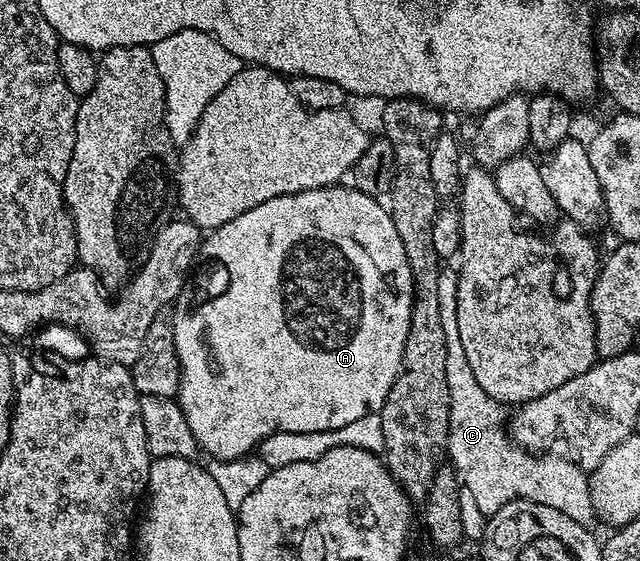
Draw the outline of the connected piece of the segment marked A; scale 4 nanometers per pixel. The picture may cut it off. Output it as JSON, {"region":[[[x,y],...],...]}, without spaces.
{"region":[[[340,183],[340,184],[337,184],[337,185],[327,185],[327,186],[325,186],[325,187],[324,187],[324,189],[310,189],[310,190],[309,190],[309,191],[301,191],[301,192],[300,192],[300,193],[294,193],[294,194],[293,194],[293,195],[281,195],[281,196],[280,196],[280,197],[278,197],[278,198],[277,198],[277,199],[269,199],[269,200],[268,200],[268,201],[266,201],[266,202],[265,202],[265,203],[261,203],[261,204],[260,204],[260,205],[258,205],[258,206],[257,206],[257,207],[253,207],[253,208],[252,208],[252,209],[250,209],[250,210],[249,210],[249,211],[245,211],[245,215],[237,215],[237,219],[229,219],[229,223],[225,223],[225,224],[224,224],[224,225],[223,225],[223,226],[221,226],[221,228],[219,228],[219,229],[216,229],[216,230],[214,230],[214,232],[212,232],[212,233],[211,233],[211,234],[210,234],[210,236],[208,236],[208,237],[207,237],[207,238],[206,238],[206,241],[208,241],[208,242],[209,242],[209,243],[210,243],[210,245],[211,245],[211,253],[215,253],[215,257],[219,257],[219,258],[221,258],[221,260],[223,260],[223,262],[225,262],[225,263],[226,263],[226,265],[227,265],[227,269],[228,269],[228,271],[230,271],[230,272],[231,272],[231,282],[229,282],[229,287],[228,287],[228,289],[227,289],[227,293],[226,293],[226,294],[225,294],[225,295],[224,295],[224,297],[219,297],[219,301],[211,301],[211,302],[210,302],[210,303],[208,303],[208,304],[206,304],[206,305],[204,305],[204,306],[202,306],[202,308],[200,308],[200,310],[199,310],[199,312],[198,312],[198,315],[197,315],[197,316],[196,316],[196,317],[195,317],[195,320],[194,320],[194,322],[193,322],[193,324],[189,324],[189,323],[184,323],[184,324],[183,324],[183,325],[182,325],[182,326],[181,326],[181,327],[179,327],[179,330],[177,330],[177,332],[176,332],[176,333],[175,333],[175,346],[176,346],[176,347],[177,347],[177,351],[178,351],[178,352],[179,352],[179,365],[180,365],[180,366],[181,366],[181,379],[180,379],[180,380],[179,380],[179,391],[178,391],[178,394],[177,394],[177,400],[178,400],[178,402],[179,402],[179,406],[180,406],[180,407],[181,407],[181,408],[183,408],[183,414],[184,414],[184,415],[185,415],[185,419],[186,419],[186,420],[187,420],[187,422],[188,422],[188,423],[189,423],[189,431],[193,431],[193,435],[194,435],[194,436],[195,436],[195,438],[196,438],[196,439],[197,439],[197,443],[198,443],[198,444],[199,444],[199,447],[200,447],[200,450],[202,450],[202,452],[203,452],[203,453],[204,453],[204,454],[205,454],[205,453],[206,453],[206,452],[207,452],[207,453],[208,453],[208,455],[209,455],[209,456],[208,456],[208,458],[211,458],[211,459],[214,459],[214,460],[216,460],[216,461],[233,461],[233,460],[237,460],[237,458],[239,458],[239,457],[245,457],[245,456],[248,456],[248,454],[250,454],[250,453],[251,453],[251,452],[252,452],[252,450],[254,450],[254,449],[255,449],[255,448],[256,448],[256,446],[258,446],[258,444],[259,444],[259,442],[260,442],[260,441],[263,441],[263,440],[264,440],[264,439],[265,439],[265,438],[266,438],[266,437],[268,437],[268,436],[269,436],[269,435],[273,435],[273,434],[274,434],[274,433],[324,433],[324,432],[325,432],[325,431],[329,431],[329,430],[330,430],[330,429],[340,429],[340,428],[341,428],[341,427],[345,427],[345,426],[346,426],[346,425],[348,425],[348,424],[349,424],[349,423],[357,423],[357,419],[361,419],[361,418],[362,418],[362,417],[364,417],[364,416],[365,416],[365,415],[369,415],[369,414],[370,414],[370,413],[378,413],[378,412],[379,412],[379,408],[381,408],[381,407],[382,407],[382,405],[383,405],[383,404],[384,404],[384,403],[385,403],[385,399],[386,399],[386,398],[387,398],[387,396],[388,396],[388,395],[389,395],[389,391],[390,391],[390,390],[391,390],[391,388],[392,388],[392,387],[393,387],[393,383],[394,383],[394,382],[395,382],[395,380],[396,380],[396,379],[397,379],[397,371],[398,371],[398,370],[399,370],[399,368],[400,368],[400,367],[401,367],[401,355],[402,355],[402,354],[403,354],[403,352],[404,352],[404,351],[405,351],[405,339],[406,339],[406,338],[407,338],[407,336],[408,336],[408,335],[409,335],[409,319],[410,319],[410,318],[411,318],[411,299],[412,299],[412,296],[413,296],[413,282],[412,282],[412,280],[411,280],[411,268],[410,268],[410,267],[409,267],[409,263],[408,263],[408,262],[407,262],[407,256],[406,256],[406,255],[405,255],[405,247],[401,247],[401,235],[397,235],[397,227],[393,227],[393,219],[392,219],[392,218],[391,218],[391,215],[390,215],[390,212],[388,212],[388,210],[387,210],[387,209],[386,209],[386,208],[384,208],[384,206],[383,206],[383,209],[382,209],[382,207],[381,207],[381,206],[379,206],[379,204],[380,204],[380,202],[379,202],[379,201],[378,201],[378,200],[376,200],[376,198],[374,198],[374,197],[370,197],[370,196],[369,196],[369,195],[365,195],[365,194],[364,194],[364,193],[362,193],[362,192],[361,192],[361,191],[357,191],[357,190],[356,190],[356,189],[354,189],[354,187],[348,187],[348,186],[347,186],[347,189],[346,189],[346,187],[345,187],[345,186],[346,186],[346,184],[343,184],[343,183]]]}

